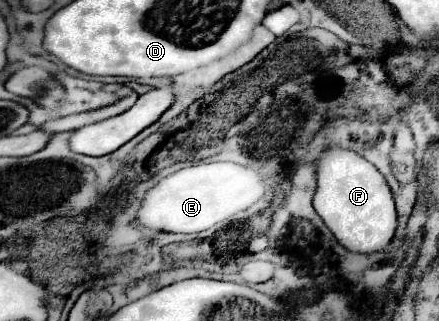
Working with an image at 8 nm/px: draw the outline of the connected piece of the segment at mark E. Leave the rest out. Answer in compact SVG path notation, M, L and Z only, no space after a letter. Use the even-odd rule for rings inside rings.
M234 162L188 166L184 170L178 170L162 178L156 186L152 186L146 192L142 206L136 212L136 222L142 224L144 228L158 230L158 232L190 234L190 232L208 230L216 222L230 220L242 210L256 210L246 206L250 206L250 198L258 200L262 190L266 190L266 184L256 182L258 176L260 174L254 168L240 166ZM204 180L216 180L216 182L204 182Z

